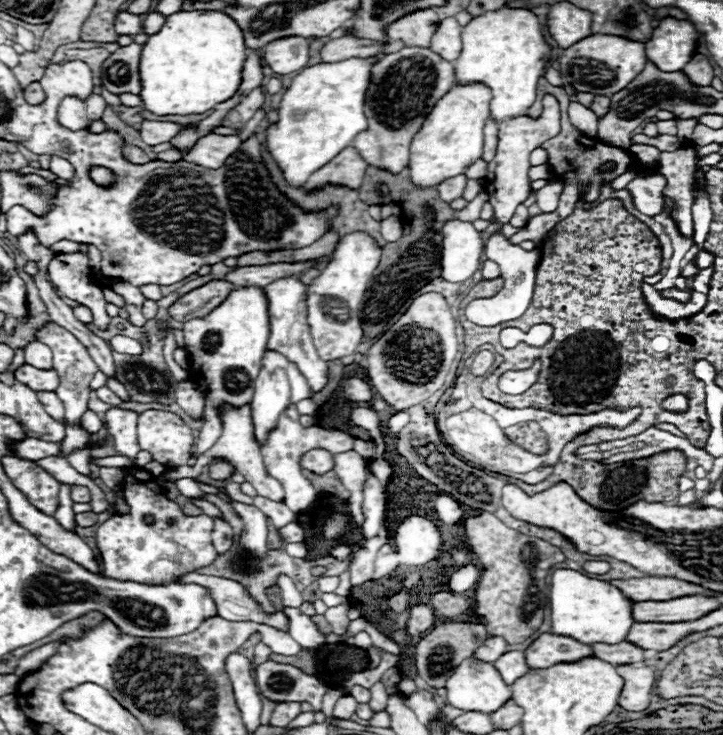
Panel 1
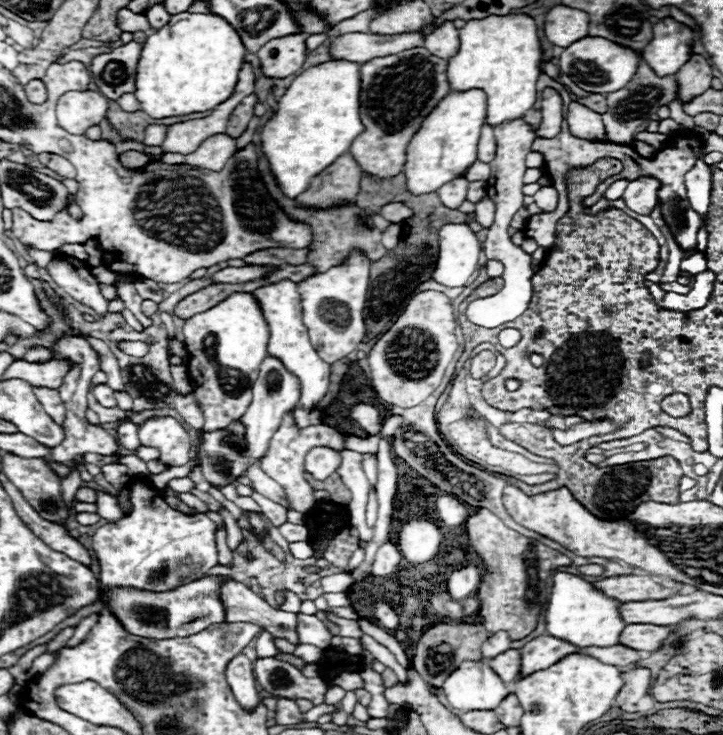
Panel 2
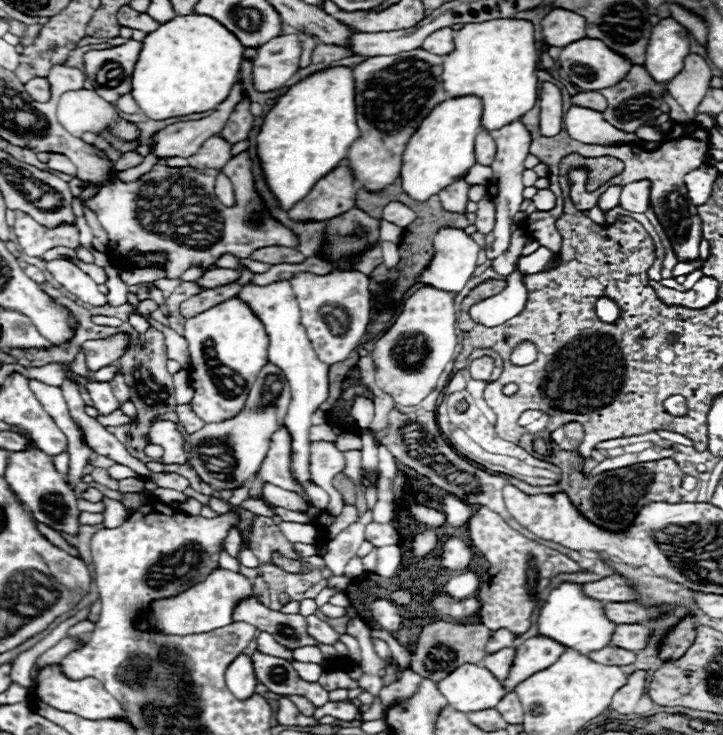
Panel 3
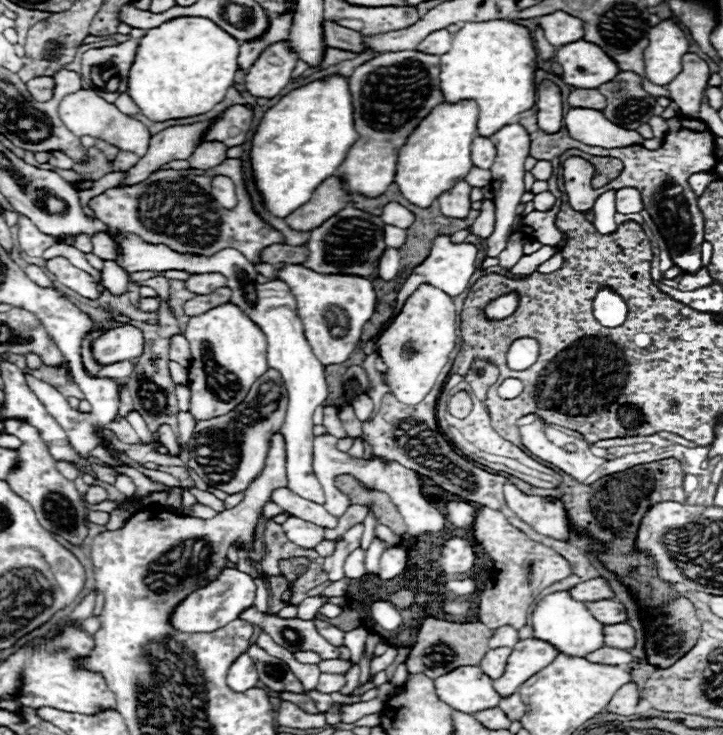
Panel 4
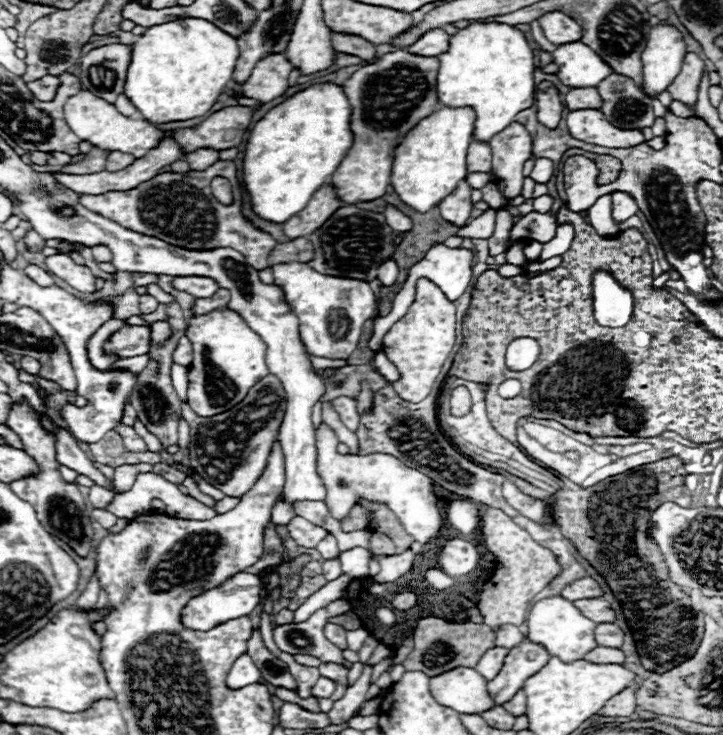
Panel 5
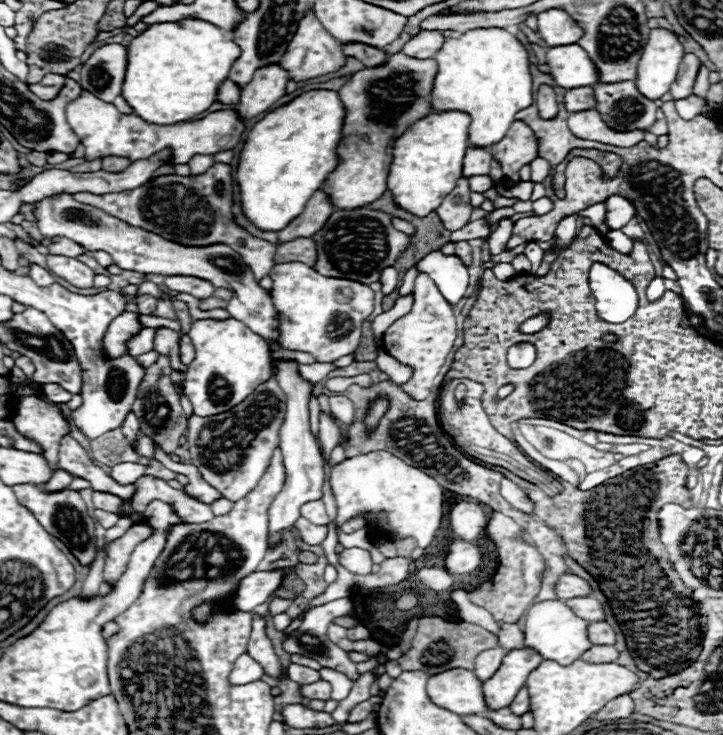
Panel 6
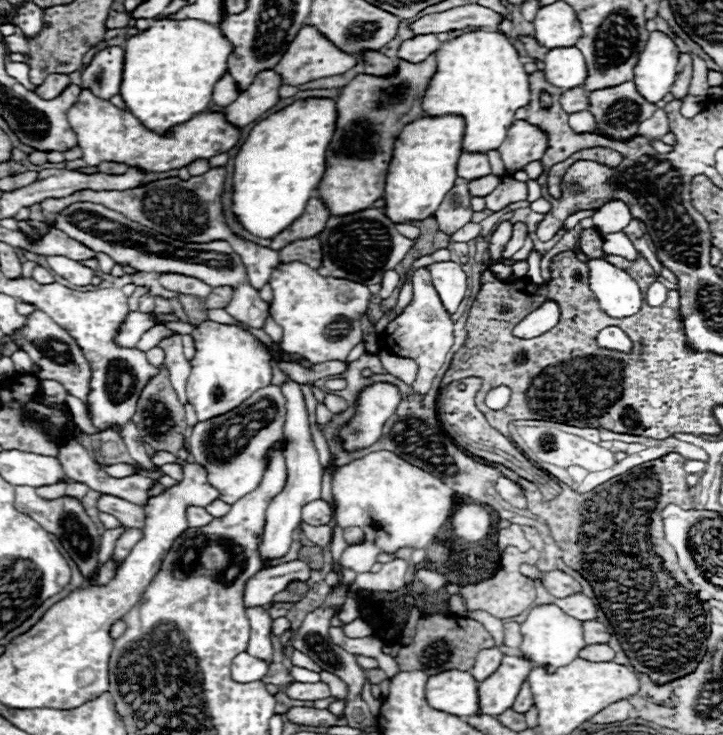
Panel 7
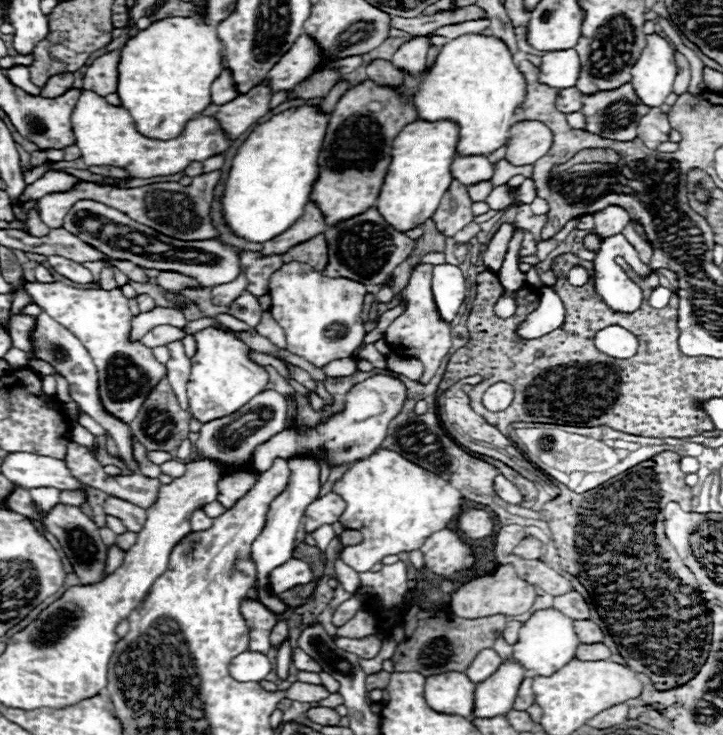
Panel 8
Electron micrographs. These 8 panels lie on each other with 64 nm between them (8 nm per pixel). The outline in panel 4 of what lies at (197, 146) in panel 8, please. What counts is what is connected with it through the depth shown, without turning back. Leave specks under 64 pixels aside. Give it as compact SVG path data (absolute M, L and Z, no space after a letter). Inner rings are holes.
M80 90L80 92L74 92L74 94L68 94L64 96L64 100L60 102L60 108L58 108L58 114L60 114L60 120L64 122L64 126L74 134L74 136L92 136L92 138L102 138L104 142L108 144L114 144L118 146L120 150L126 150L126 152L134 152L136 156L146 156L148 150L148 142L150 142L150 134L148 134L148 128L122 114L114 104L108 104L106 100L102 100L96 92L92 90ZM236 104L222 112L220 120L208 130L206 140L218 140L230 148L240 146L246 142L250 126L252 126L252 110L248 110L244 104Z

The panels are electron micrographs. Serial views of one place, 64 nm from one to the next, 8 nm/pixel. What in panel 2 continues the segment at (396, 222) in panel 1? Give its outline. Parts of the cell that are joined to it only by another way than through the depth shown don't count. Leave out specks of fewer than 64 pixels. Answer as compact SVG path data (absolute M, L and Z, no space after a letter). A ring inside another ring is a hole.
M390 224L384 232L382 232L382 244L386 246L386 250L392 250L398 244L400 238L400 224Z

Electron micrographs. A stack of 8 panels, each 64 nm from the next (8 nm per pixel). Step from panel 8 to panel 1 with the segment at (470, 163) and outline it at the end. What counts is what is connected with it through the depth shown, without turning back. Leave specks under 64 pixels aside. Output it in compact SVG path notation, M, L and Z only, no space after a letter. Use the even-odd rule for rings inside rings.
M488 120L488 124L484 126L484 162L490 162L496 156L496 146L498 146L498 122L496 120Z

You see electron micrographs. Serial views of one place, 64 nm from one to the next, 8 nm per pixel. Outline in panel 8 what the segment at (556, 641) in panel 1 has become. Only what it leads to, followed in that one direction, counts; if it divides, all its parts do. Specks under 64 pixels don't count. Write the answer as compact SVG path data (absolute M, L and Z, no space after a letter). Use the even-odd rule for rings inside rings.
M504 660L498 672L494 672L484 684L476 684L474 716L494 718L512 710L518 688L526 676L526 668L516 660Z

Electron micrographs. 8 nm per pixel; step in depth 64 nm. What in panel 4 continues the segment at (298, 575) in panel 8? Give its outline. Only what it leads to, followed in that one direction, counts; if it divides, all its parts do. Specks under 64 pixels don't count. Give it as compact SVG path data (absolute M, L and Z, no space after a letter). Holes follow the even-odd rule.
M224 568L212 582L206 586L198 588L196 592L188 594L172 612L170 624L178 632L214 632L228 622L236 620L238 614L254 604L254 594L256 594L256 584L252 576L234 570L234 568Z

